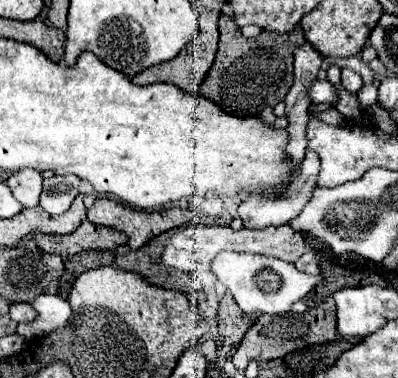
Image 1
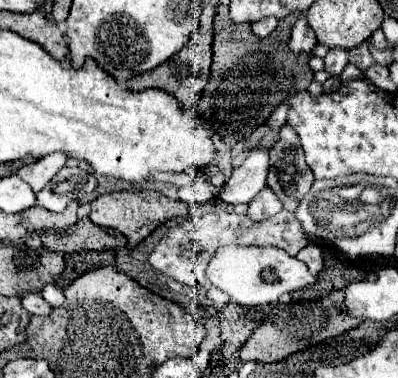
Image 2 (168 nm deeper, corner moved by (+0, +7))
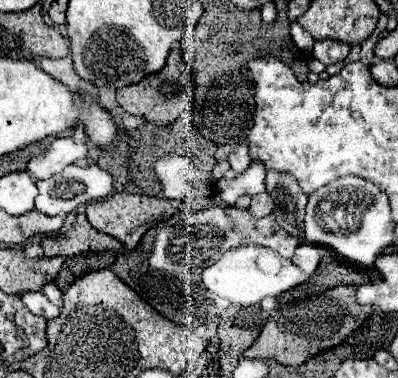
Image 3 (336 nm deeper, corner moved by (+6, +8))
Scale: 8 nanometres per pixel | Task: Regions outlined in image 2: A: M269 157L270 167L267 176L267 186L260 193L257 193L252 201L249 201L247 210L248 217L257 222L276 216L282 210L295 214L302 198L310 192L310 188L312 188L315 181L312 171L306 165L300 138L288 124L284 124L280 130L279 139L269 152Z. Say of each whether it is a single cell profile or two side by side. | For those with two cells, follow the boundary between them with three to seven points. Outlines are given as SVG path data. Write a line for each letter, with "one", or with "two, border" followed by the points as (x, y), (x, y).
A: two, border (267, 186), (278, 198), (283, 209)

